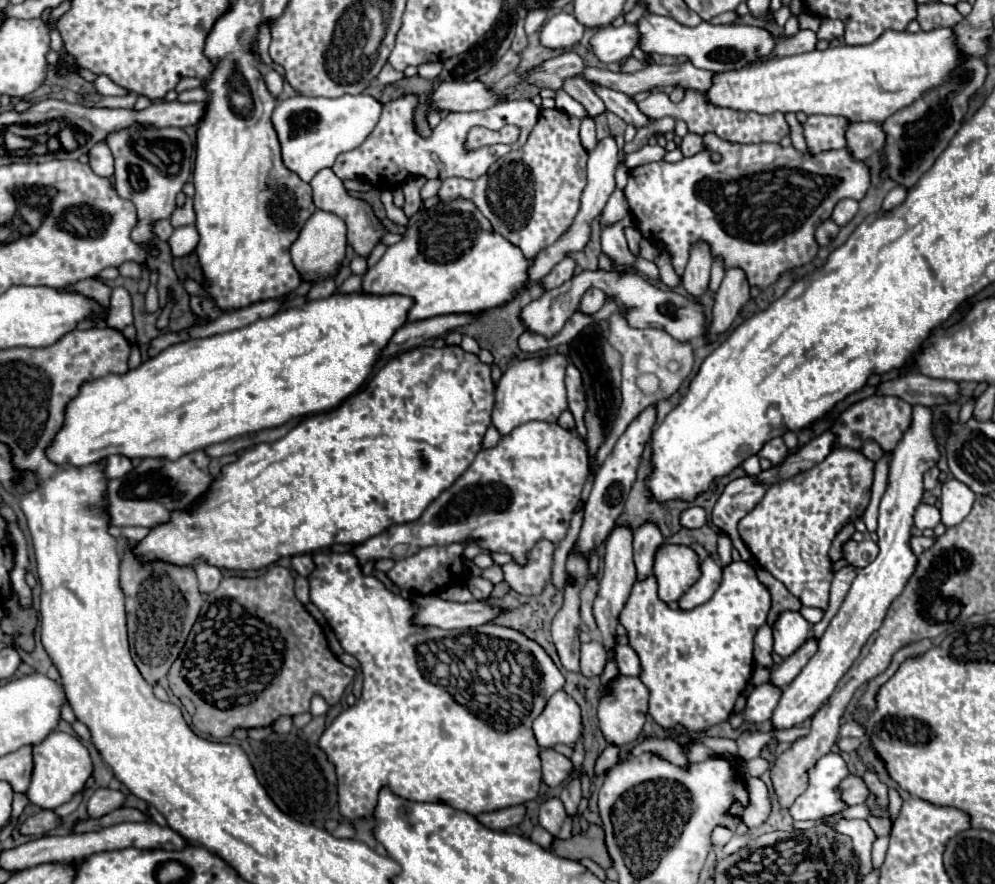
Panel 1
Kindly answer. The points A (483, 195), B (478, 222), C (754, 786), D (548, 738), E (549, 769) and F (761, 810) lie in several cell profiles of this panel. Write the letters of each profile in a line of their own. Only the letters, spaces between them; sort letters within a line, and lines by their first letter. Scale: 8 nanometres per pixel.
A
B
C F
D
E

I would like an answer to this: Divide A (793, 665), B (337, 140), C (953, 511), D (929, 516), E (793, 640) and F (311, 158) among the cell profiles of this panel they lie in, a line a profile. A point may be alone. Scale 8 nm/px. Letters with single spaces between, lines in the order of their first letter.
A
B F
C
D
E

